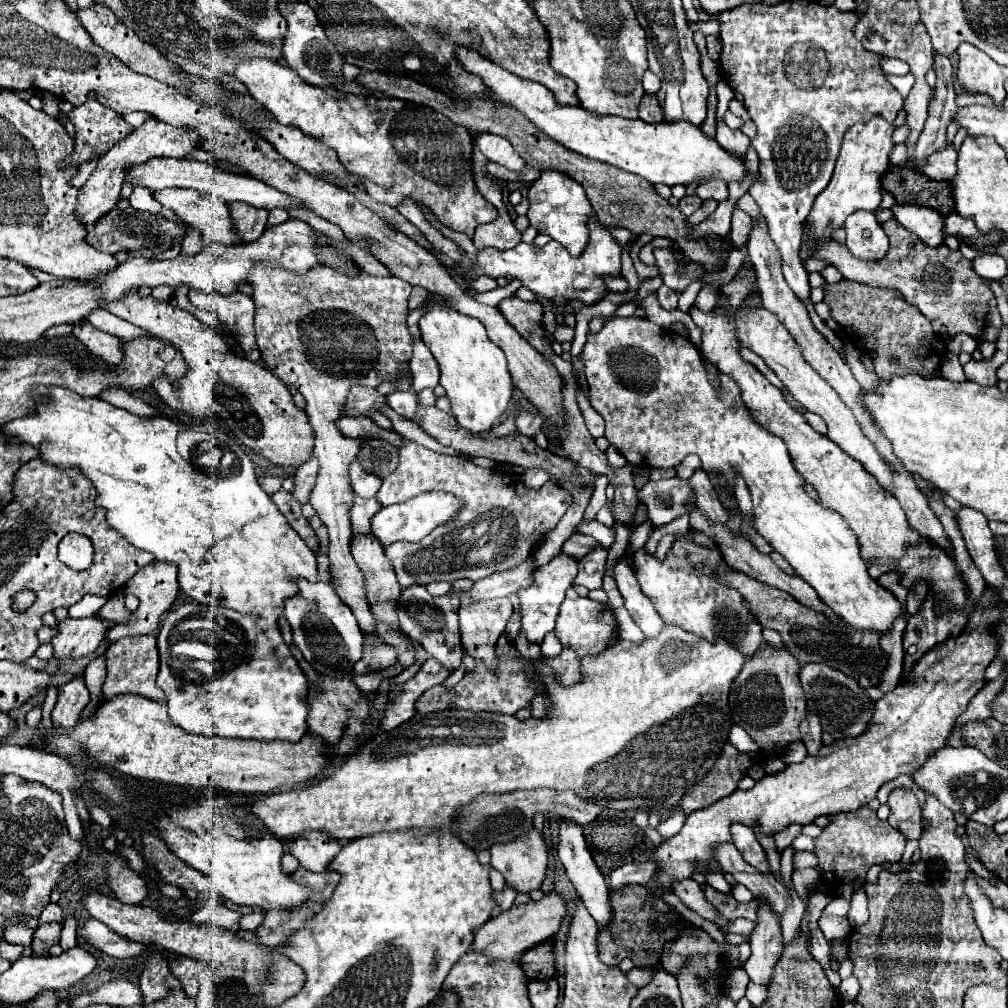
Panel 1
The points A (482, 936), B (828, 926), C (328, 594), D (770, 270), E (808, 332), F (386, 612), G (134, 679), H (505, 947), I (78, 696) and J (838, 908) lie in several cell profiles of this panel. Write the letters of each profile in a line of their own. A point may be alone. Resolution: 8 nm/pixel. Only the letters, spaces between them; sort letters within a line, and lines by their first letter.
A H
B
C
D E
F
G
I
J

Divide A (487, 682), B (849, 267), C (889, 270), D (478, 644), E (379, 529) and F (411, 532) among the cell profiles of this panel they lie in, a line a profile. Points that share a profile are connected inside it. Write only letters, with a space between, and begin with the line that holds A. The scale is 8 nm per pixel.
A
B C
D
E F

